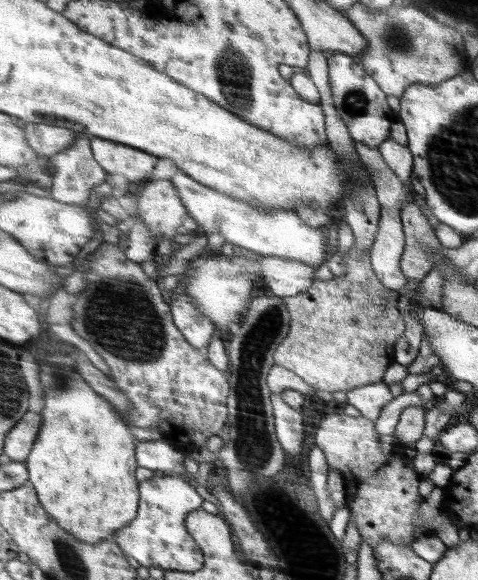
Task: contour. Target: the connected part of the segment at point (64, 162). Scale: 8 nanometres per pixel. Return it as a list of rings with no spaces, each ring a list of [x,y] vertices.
[[[80,133],[80,135],[81,137],[76,138],[76,144],[70,145],[68,149],[64,149],[50,158],[52,165],[49,166],[49,170],[54,175],[50,196],[57,199],[58,202],[74,205],[88,203],[90,191],[100,183],[104,183],[106,179],[107,172],[93,157],[91,138],[85,133]]]

